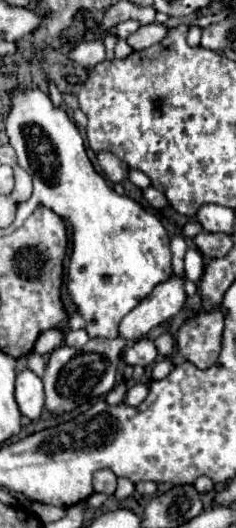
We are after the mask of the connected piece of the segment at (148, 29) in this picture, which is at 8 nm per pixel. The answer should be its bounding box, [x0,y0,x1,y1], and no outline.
[126,23,168,49]

